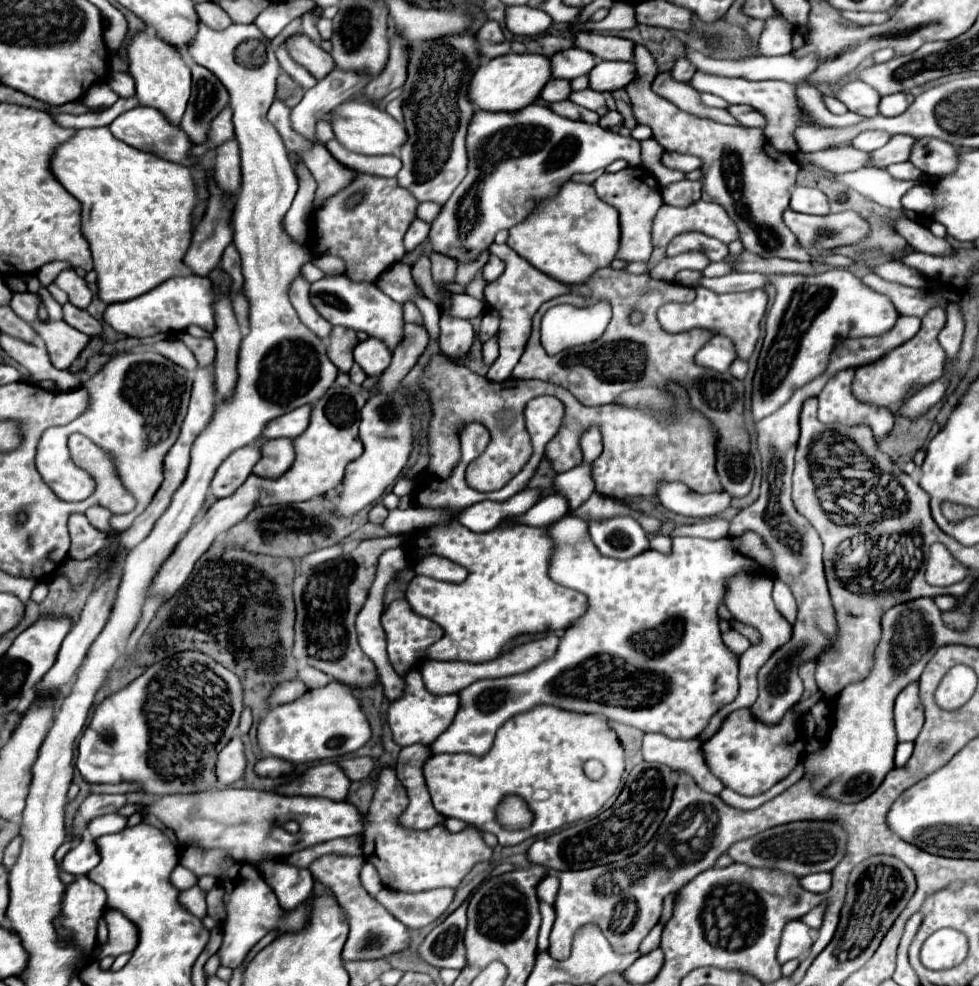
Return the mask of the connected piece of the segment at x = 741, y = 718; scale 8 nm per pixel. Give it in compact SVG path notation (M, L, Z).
M748 709L734 711L720 731L702 745L704 757L712 773L730 789L740 791L742 795L758 795L786 777L800 759L800 745L804 757L806 733L802 731L798 719L792 715L792 709L786 713L784 721L778 725L764 725L750 717Z

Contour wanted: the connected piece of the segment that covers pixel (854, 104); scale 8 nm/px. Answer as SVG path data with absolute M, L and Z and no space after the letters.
M852 81L852 83L846 83L844 87L840 87L838 99L844 101L844 105L858 115L874 117L880 113L878 105L880 105L882 95L874 87L862 83L862 81Z

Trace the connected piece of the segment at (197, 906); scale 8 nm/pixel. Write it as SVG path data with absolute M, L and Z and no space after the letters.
M194 885L194 887L186 889L186 891L182 891L180 897L178 897L178 901L182 901L180 905L186 911L190 911L196 917L202 919L202 917L206 917L206 901L204 901L204 897L206 897L206 893L198 885Z

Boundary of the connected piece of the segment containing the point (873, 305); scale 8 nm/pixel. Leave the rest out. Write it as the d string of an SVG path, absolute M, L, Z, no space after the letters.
M830 269L820 275L770 277L770 281L780 293L780 300L775 300L765 315L766 337L752 391L754 421L774 413L790 399L794 389L822 375L838 339L884 335L898 319L892 301L864 285L848 269Z

